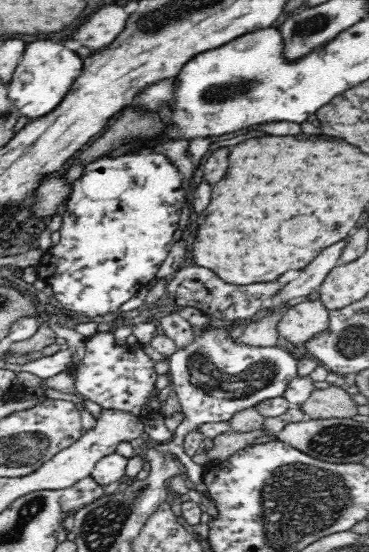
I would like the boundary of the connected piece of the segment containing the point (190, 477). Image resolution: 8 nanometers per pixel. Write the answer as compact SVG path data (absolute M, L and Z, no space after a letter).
M210 328L196 330L195 338L184 349L176 350L170 357L169 371L177 398L181 403L184 419L182 425L174 430L174 440L167 443L152 443L156 453L174 455L186 467L185 480L194 485L194 491L207 498L210 503L212 496L205 484L203 465L196 465L191 457L184 453L184 437L198 429L204 423L220 423L229 421L242 409L254 408L258 401L280 397L288 384L296 375L299 352L296 349L280 349L280 347L254 347L236 344L228 338L229 330Z

